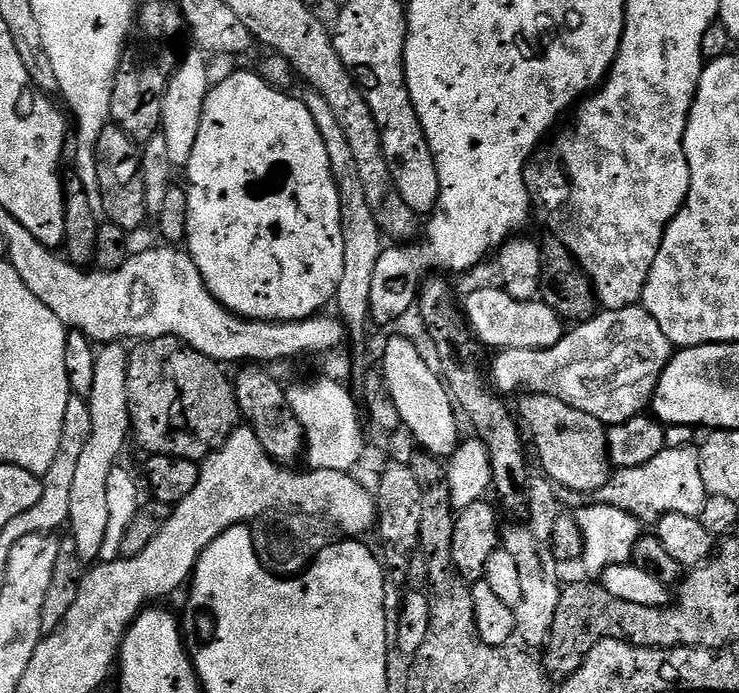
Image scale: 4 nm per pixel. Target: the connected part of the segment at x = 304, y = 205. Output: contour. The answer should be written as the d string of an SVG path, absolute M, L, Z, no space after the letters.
M236 72L233 76L225 78L221 84L213 83L211 85L208 97L202 101L200 110L200 125L198 126L198 138L194 138L194 150L190 154L190 162L186 165L188 172L188 184L186 183L186 191L188 194L188 234L186 237L186 251L191 256L194 266L198 266L198 270L202 274L202 278L206 282L206 286L210 290L210 294L214 294L214 298L222 306L226 306L236 316L242 316L245 320L307 320L310 316L323 313L324 308L333 303L338 290L338 282L342 282L342 214L340 213L340 199L338 198L338 186L332 177L330 170L330 154L326 154L326 142L322 142L322 134L318 134L318 126L314 126L314 118L310 114L310 110L305 106L303 99L296 100L287 91L279 88L272 88L258 75L252 72Z

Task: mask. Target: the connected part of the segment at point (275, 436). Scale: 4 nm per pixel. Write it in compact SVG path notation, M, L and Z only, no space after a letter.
M244 366L237 376L234 376L236 397L243 423L258 434L258 442L270 454L270 458L281 466L295 465L295 460L305 455L306 433L302 422L294 414L288 401L285 385L280 385L264 366Z

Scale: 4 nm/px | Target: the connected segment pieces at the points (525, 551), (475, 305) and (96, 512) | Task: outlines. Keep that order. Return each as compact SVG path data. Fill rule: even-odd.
M540 478L540 481L537 484L535 481L534 484L534 510L529 511L526 522L512 522L512 525L509 528L507 525L502 532L502 547L513 556L522 581L522 598L514 609L516 636L524 639L523 643L532 650L540 650L547 645L554 626L554 614L558 614L562 579L560 580L560 568L552 553L552 535L555 520L561 514L562 505L557 489L551 480Z
M503 287L480 288L462 300L464 319L472 330L472 335L480 341L485 349L503 350L542 350L554 346L564 337L565 321L559 312L546 306L539 299L519 300L510 298Z
M123 343L105 344L96 353L94 386L86 401L90 410L93 433L79 455L71 486L70 512L67 527L72 527L70 539L76 543L76 553L84 562L101 559L100 551L106 541L106 530L110 521L107 487L110 472L118 465L119 456L124 452L124 443L132 432L132 415L128 409L128 358L130 352Z

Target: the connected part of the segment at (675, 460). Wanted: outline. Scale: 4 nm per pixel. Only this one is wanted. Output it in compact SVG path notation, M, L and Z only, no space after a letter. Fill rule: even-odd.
M673 446L666 447L645 465L616 468L606 486L602 486L598 493L599 503L629 512L640 522L646 520L655 522L666 514L699 517L708 497L708 491L702 482L699 451L695 447L673 448Z

